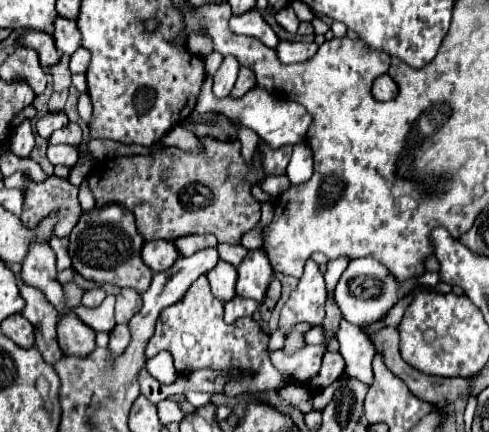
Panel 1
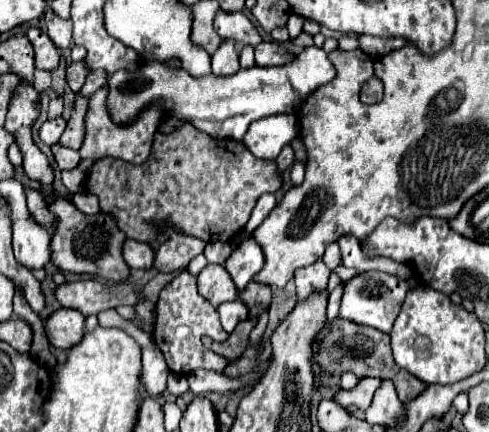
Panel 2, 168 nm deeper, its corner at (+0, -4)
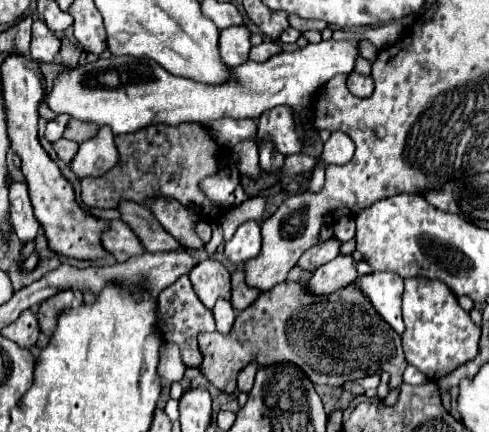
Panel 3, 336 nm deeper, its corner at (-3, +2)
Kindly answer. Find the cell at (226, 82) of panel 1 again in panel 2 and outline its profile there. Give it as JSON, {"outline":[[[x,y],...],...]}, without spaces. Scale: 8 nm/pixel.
{"outline":[[[222,40],[222,46],[212,54],[212,74],[230,76],[236,74],[238,64],[238,46],[232,40]]]}

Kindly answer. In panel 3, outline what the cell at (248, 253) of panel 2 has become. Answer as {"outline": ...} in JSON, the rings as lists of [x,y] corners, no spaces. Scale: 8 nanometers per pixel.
{"outline":[[[245,222],[237,228],[235,236],[225,242],[225,256],[231,264],[247,264],[249,260],[257,258],[261,252],[261,228],[259,222]]]}

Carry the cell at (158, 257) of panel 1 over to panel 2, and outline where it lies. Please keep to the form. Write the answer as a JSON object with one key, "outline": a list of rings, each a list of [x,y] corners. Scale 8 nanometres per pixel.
{"outline":[[[126,238],[122,254],[124,254],[124,262],[130,268],[146,268],[146,270],[152,268],[154,252],[152,252],[150,244],[146,244],[146,242],[136,242],[136,240]]]}

